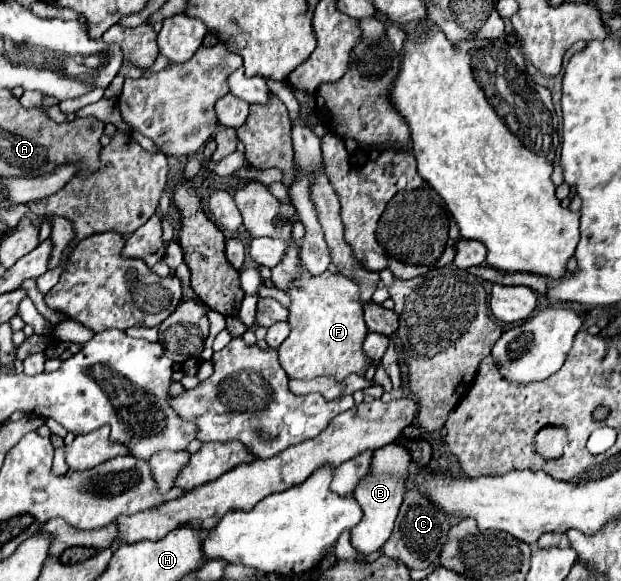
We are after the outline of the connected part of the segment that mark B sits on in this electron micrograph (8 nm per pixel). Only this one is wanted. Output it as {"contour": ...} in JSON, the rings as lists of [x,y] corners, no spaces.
{"contour":[[[392,442],[388,446],[382,446],[374,450],[372,454],[372,466],[362,478],[354,490],[354,498],[358,500],[364,516],[360,524],[356,524],[350,534],[352,534],[352,546],[364,554],[376,552],[382,548],[382,544],[390,538],[394,520],[398,514],[398,508],[402,504],[404,492],[406,492],[406,482],[410,478],[410,466],[412,466],[412,456],[410,450],[398,442]]]}

